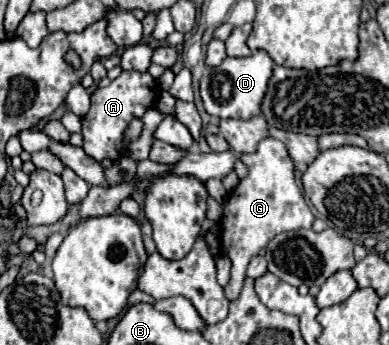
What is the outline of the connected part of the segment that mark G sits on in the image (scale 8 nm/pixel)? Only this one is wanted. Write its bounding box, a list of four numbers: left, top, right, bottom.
[220,137,314,301]

